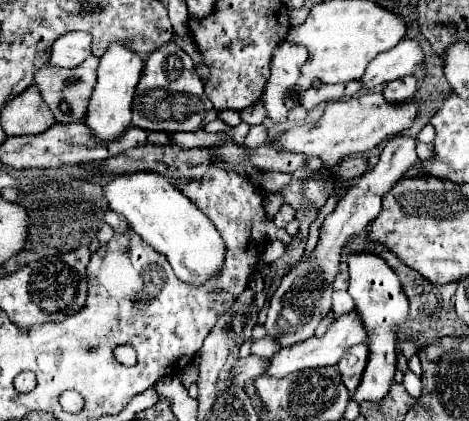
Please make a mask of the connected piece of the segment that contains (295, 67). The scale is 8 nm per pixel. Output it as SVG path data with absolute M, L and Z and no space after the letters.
M281 42L273 50L271 60L271 78L263 92L263 102L267 108L269 118L275 124L287 122L287 106L285 106L285 94L289 94L299 78L299 64L307 60L307 50L303 46L291 46L287 42Z

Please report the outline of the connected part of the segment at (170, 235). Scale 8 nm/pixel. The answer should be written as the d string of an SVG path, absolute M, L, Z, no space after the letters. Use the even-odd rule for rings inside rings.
M137 172L115 176L107 182L105 196L111 210L125 216L131 228L157 252L165 254L175 276L193 286L205 286L207 280L217 278L225 260L225 242L211 220L165 176L155 172Z

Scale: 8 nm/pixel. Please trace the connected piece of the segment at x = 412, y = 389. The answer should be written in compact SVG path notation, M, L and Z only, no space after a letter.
M407 370L407 372L405 372L403 386L405 386L405 390L407 390L413 398L419 398L419 394L421 394L421 378L419 378L419 376L415 376L411 370Z

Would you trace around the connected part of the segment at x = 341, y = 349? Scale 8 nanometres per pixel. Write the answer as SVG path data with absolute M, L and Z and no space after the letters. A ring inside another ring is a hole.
M349 312L345 316L335 318L329 326L327 332L321 338L309 338L307 342L301 342L299 346L291 346L291 348L283 348L281 352L277 352L271 358L271 366L267 368L267 376L275 376L275 378L283 378L291 372L299 372L305 368L321 368L321 366L335 366L339 362L339 358L355 344L363 344L369 340L369 332L363 326L361 318L357 312Z

